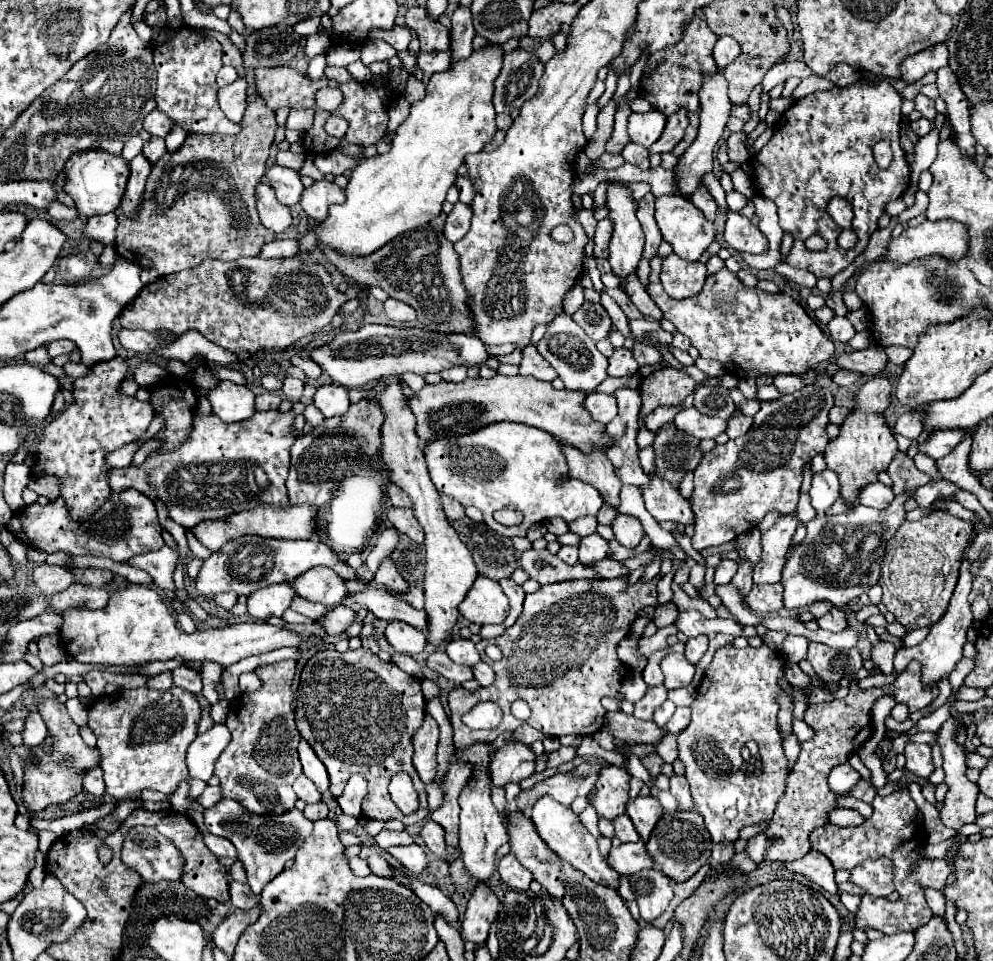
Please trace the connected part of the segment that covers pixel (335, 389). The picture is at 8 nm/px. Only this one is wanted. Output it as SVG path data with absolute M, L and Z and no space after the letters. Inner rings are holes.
M323 385L317 389L313 397L315 407L325 415L325 417L335 417L335 415L345 415L349 409L349 397L347 397L347 387L341 385Z

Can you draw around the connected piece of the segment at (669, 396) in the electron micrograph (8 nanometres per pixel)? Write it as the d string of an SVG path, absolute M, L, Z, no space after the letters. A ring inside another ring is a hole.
M665 367L661 371L655 371L649 377L643 377L641 381L641 397L643 407L641 415L649 415L657 405L677 405L687 395L693 393L697 381L687 375L683 369Z

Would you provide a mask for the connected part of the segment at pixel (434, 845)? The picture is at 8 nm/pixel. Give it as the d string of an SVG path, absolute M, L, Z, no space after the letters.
M427 821L425 827L421 829L421 837L425 841L425 845L429 847L429 851L433 851L437 857L445 859L447 851L445 851L445 831L441 831L441 827L437 827L437 823Z

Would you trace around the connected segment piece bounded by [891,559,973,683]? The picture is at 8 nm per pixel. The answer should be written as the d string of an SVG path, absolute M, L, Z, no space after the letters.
M963 559L961 563L961 575L959 575L959 583L953 591L953 597L949 601L949 607L945 611L945 615L939 619L939 623L933 623L931 625L931 631L927 635L927 639L915 647L909 647L909 649L899 649L897 651L897 667L895 667L895 673L891 679L895 679L895 675L899 675L907 663L911 659L917 659L923 667L923 683L937 683L941 677L949 677L949 673L953 671L953 667L957 665L957 661L963 657L963 645L965 645L965 633L967 633L967 627L971 625L973 621L973 615L971 615L971 605L969 605L969 591L971 591L971 575L967 571L967 559Z

